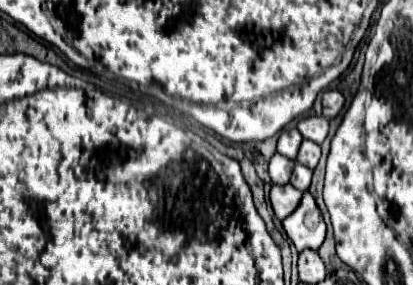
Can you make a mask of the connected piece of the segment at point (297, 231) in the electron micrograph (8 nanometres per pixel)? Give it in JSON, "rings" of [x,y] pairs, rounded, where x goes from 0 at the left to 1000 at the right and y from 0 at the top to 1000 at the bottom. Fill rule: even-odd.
{"rings":[[[746,670],[736,677],[722,733],[707,754],[697,754],[683,775],[683,789],[688,789],[692,825],[722,874],[722,888],[736,874],[765,881],[780,860],[785,825],[789,825],[789,789],[785,789],[780,747],[765,726],[765,705]]]}

